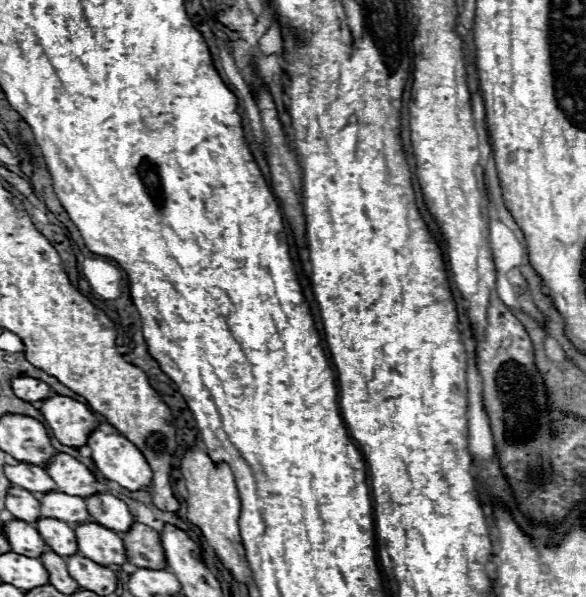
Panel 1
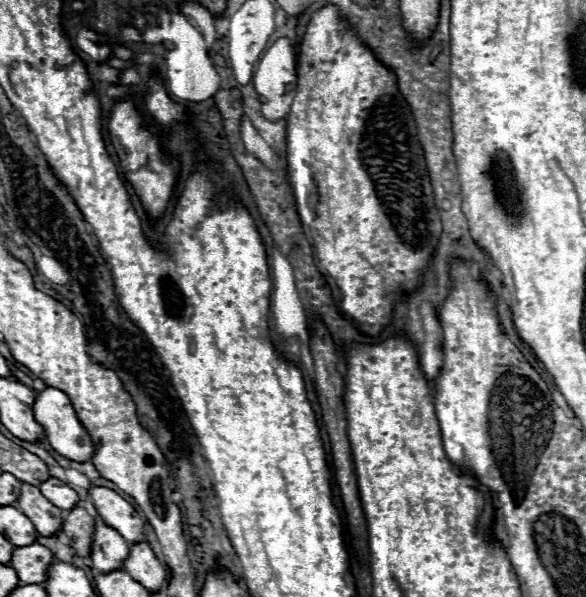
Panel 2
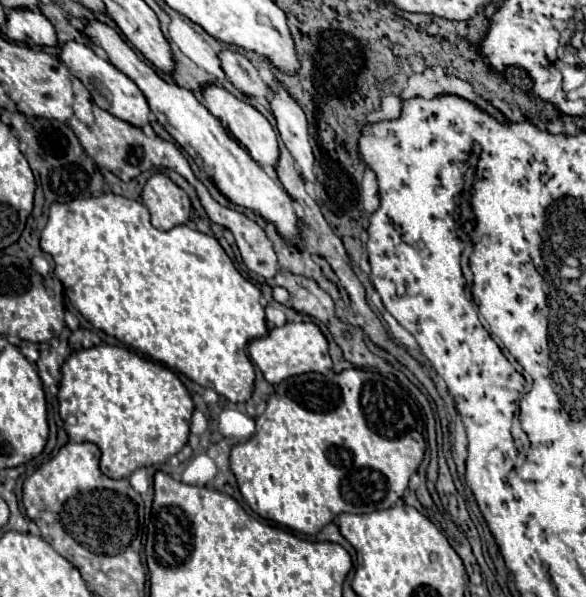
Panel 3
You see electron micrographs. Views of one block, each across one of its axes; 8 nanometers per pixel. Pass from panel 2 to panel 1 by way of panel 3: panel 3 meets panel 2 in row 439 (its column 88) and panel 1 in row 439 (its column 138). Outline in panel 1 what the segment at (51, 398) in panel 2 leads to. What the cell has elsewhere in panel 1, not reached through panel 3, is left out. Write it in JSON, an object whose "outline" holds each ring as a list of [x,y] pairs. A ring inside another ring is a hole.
{"outline":[[[94,430],[88,438],[92,460],[106,480],[118,482],[130,492],[152,486],[152,470],[142,452],[120,434],[104,434]]]}

